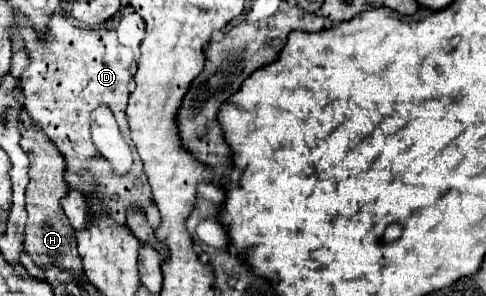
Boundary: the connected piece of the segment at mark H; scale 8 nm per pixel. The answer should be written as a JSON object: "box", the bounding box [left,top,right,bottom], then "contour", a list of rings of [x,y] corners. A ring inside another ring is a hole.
{"box":[20,118,80,272],"contour":[[[20,118],[20,146],[24,148],[26,156],[30,158],[30,182],[26,186],[26,230],[24,230],[24,250],[32,256],[34,264],[58,264],[60,268],[68,268],[70,272],[80,272],[78,252],[76,252],[76,236],[74,228],[70,226],[64,210],[62,210],[62,196],[68,190],[64,180],[64,158],[56,144],[36,126],[30,118]]]}

